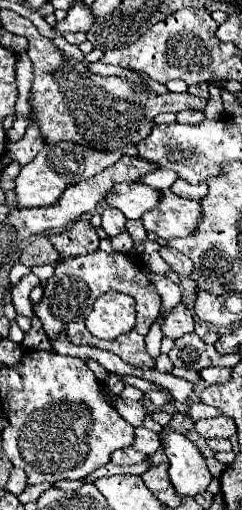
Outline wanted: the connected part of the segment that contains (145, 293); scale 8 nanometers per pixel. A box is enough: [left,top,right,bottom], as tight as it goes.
[36,251,162,367]

